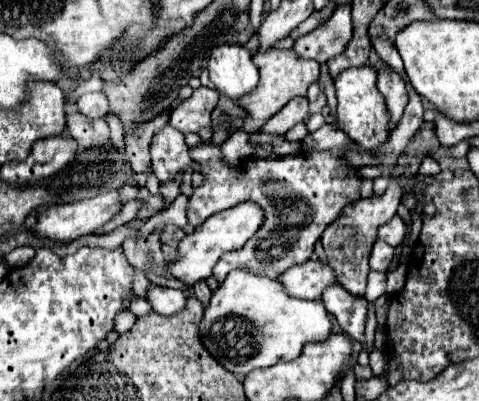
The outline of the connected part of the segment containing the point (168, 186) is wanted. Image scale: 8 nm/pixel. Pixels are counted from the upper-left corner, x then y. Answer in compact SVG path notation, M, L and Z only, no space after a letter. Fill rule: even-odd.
M164 183L160 187L160 193L162 193L162 197L164 197L166 203L172 203L178 197L178 193L180 193L178 187L180 187L180 183Z

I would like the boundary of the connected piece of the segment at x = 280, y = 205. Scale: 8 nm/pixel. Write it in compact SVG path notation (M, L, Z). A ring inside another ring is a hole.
M200 145L192 149L192 159L198 161L202 165L202 173L206 177L204 185L194 189L194 195L190 197L190 205L188 205L188 221L194 227L201 225L208 217L216 214L224 209L234 207L234 203L242 203L242 201L254 201L260 203L265 212L264 227L260 227L260 231L238 251L230 251L222 255L222 261L216 263L214 267L214 277L218 283L222 283L226 279L226 275L232 269L250 269L252 273L260 275L260 277L268 277L268 279L278 279L288 267L304 263L310 259L312 251L314 251L314 243L316 239L322 235L322 231L338 219L340 211L344 209L344 205L356 201L360 195L360 177L356 173L354 167L346 165L340 155L346 149L330 149L330 151L300 151L296 155L288 155L282 159L248 159L242 165L242 175L236 175L232 167L228 167L222 157L218 147L214 145Z

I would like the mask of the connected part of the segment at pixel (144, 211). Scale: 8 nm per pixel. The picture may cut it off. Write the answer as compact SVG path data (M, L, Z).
M140 189L140 195L138 197L146 201L146 205L138 213L138 219L148 219L148 217L152 217L152 215L160 212L163 208L164 201L160 194L150 195L146 189Z

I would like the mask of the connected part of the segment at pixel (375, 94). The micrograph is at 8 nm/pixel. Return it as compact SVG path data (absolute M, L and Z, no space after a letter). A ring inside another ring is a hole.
M370 65L350 67L334 77L336 97L338 97L338 127L362 149L380 147L388 139L388 113L380 91L376 89L376 71Z

